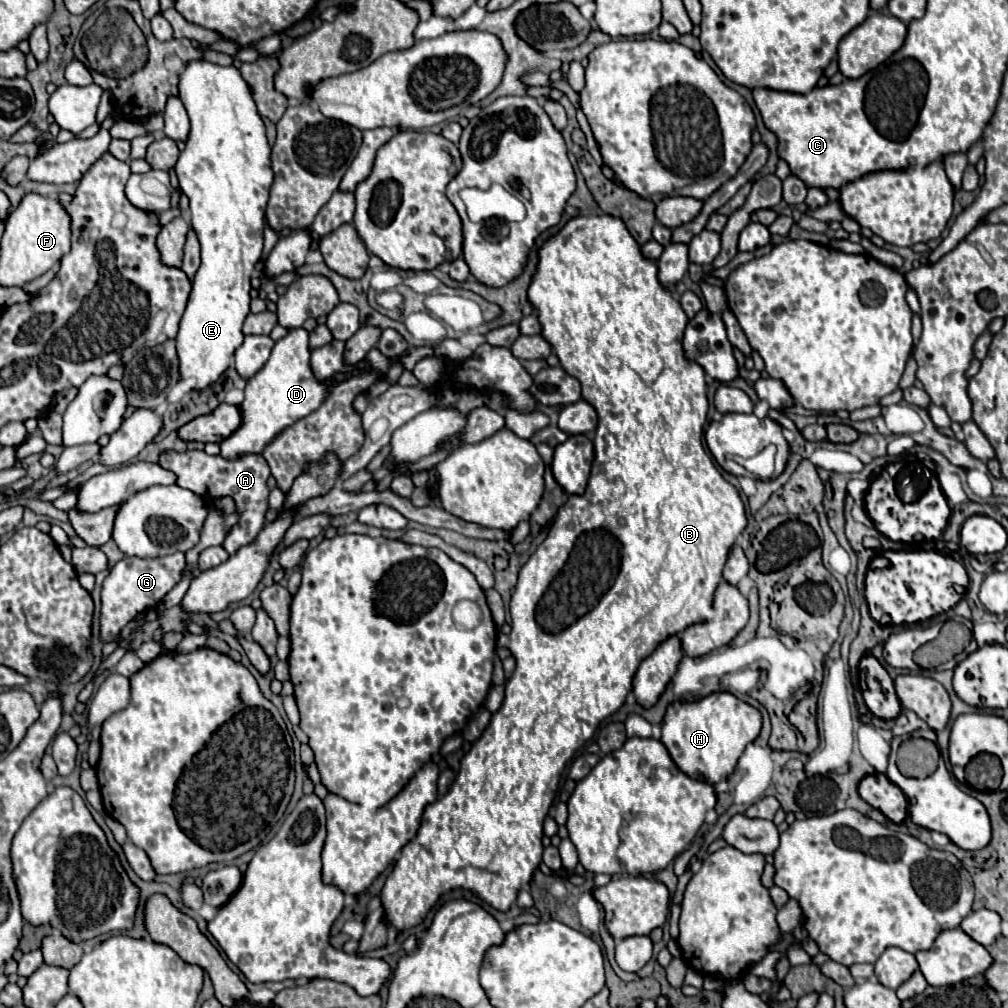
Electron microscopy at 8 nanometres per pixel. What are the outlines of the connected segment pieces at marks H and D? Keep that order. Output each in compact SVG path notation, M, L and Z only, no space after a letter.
M717 692L697 702L673 702L663 718L661 742L669 750L673 762L691 778L703 778L711 784L721 776L729 776L745 746L751 744L761 730L761 712L741 702L729 692Z
M305 328L289 330L287 336L275 342L265 366L249 378L245 386L245 400L241 404L243 424L221 442L221 456L233 460L241 454L259 454L283 428L315 412L329 392L329 382L317 380L311 372L309 332Z

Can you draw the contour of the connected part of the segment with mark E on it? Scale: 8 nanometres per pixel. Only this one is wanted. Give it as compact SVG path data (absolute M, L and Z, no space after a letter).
M189 60L179 76L179 98L187 108L191 132L187 146L175 166L179 186L191 204L191 226L201 242L201 266L193 280L187 310L179 324L177 352L181 360L181 378L193 376L197 390L217 382L229 366L229 358L243 344L243 320L249 314L251 274L263 254L263 216L271 186L271 162L265 126L247 82L235 66L217 66L207 60Z

